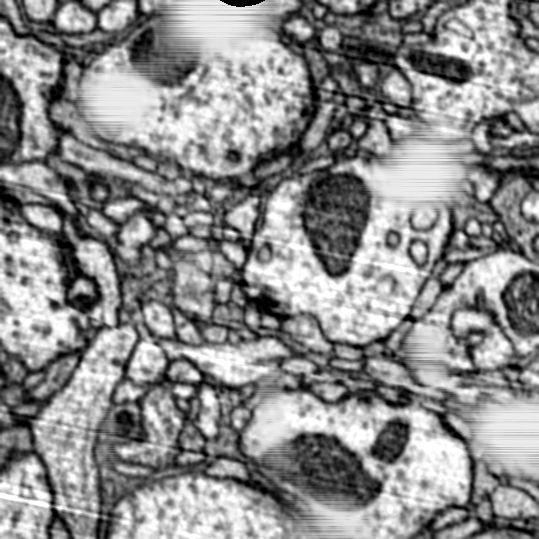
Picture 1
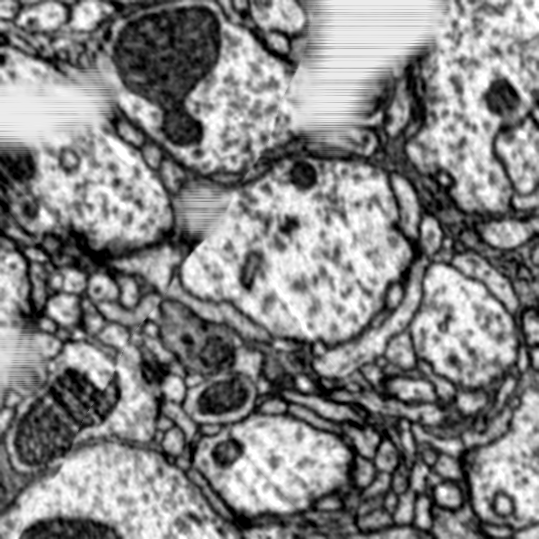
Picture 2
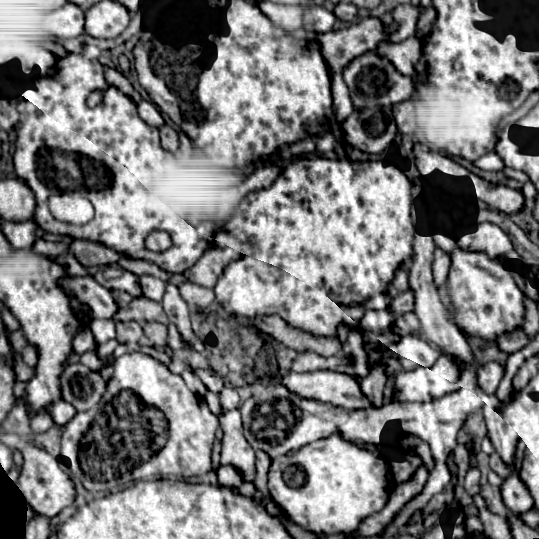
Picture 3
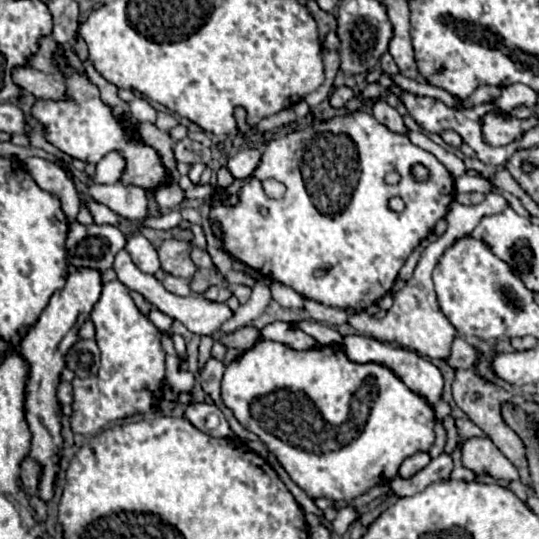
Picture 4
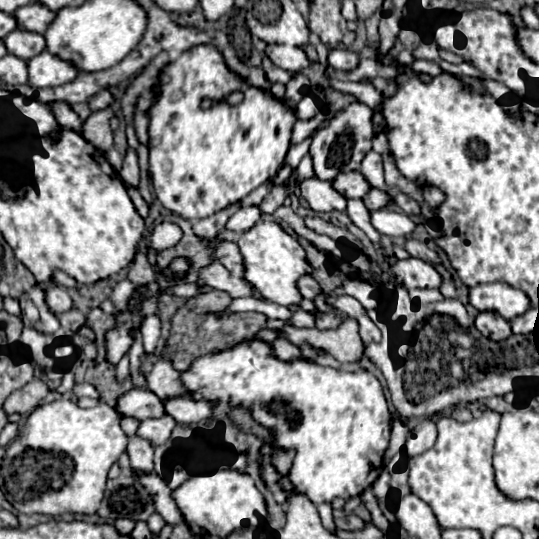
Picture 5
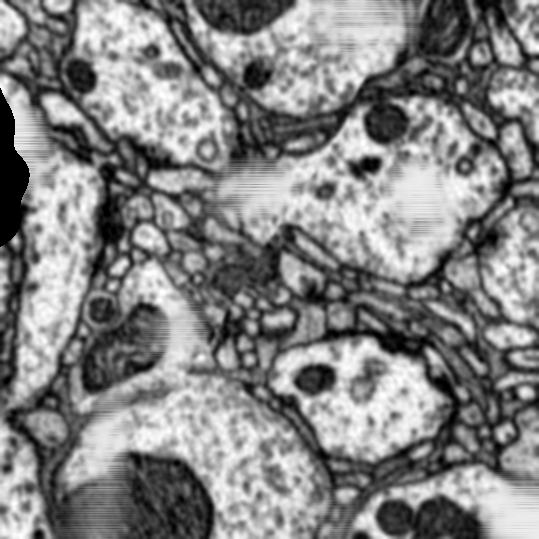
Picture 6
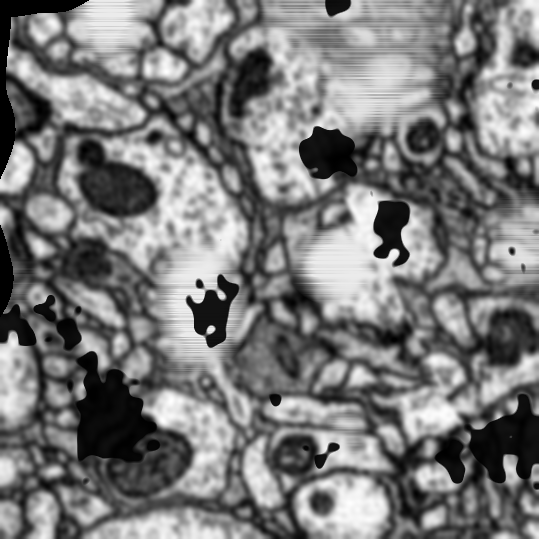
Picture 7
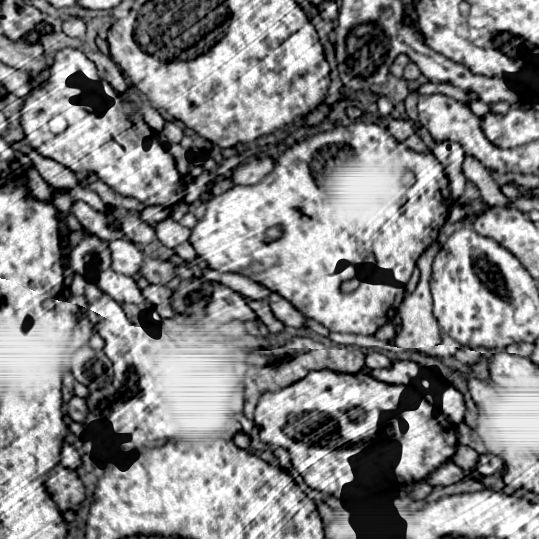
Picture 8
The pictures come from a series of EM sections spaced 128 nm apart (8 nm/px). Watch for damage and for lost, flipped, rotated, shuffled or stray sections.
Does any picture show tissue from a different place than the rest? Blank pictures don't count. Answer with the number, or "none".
none

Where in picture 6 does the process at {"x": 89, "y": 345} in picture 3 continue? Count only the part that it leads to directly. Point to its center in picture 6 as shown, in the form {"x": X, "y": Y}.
{"x": 120, "y": 266}

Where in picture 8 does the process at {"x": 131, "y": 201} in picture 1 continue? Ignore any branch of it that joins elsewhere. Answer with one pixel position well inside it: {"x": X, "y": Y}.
{"x": 85, "y": 195}

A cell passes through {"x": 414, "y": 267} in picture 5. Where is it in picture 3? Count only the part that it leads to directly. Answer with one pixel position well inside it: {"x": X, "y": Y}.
{"x": 477, "y": 238}

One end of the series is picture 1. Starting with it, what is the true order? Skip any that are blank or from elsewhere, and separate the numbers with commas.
1, 4, 8, 6, 2, 3, 7, 5

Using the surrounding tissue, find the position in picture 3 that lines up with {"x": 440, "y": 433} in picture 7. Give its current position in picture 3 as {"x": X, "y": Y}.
{"x": 416, "y": 407}

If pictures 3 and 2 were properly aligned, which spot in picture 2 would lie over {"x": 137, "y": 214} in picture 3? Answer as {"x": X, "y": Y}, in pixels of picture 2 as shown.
{"x": 91, "y": 213}

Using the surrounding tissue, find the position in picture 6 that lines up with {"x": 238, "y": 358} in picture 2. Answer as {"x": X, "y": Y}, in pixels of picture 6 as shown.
{"x": 298, "y": 284}

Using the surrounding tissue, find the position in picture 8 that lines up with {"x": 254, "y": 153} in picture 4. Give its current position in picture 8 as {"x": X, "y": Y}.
{"x": 262, "y": 163}

